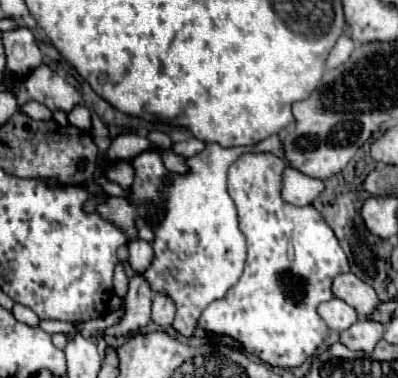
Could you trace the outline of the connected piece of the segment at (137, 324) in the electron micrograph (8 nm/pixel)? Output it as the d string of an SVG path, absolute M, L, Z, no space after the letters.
M135 274L129 280L129 292L127 292L127 304L125 304L125 316L107 330L111 336L129 336L135 330L147 326L151 320L151 300L153 290L149 282L145 282L143 274Z

